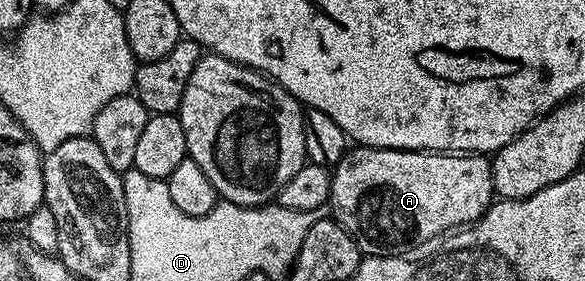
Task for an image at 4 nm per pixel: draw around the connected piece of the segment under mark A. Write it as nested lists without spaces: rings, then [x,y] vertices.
[[[360,146],[348,149],[341,161],[333,167],[331,175],[331,197],[329,199],[329,210],[336,222],[344,226],[349,236],[359,246],[364,255],[372,258],[393,258],[406,255],[414,246],[427,242],[430,238],[438,239],[448,232],[454,232],[464,226],[470,226],[486,212],[493,199],[496,197],[491,175],[491,162],[481,154],[457,154],[454,152],[420,152],[417,150],[382,150],[376,146]]]

